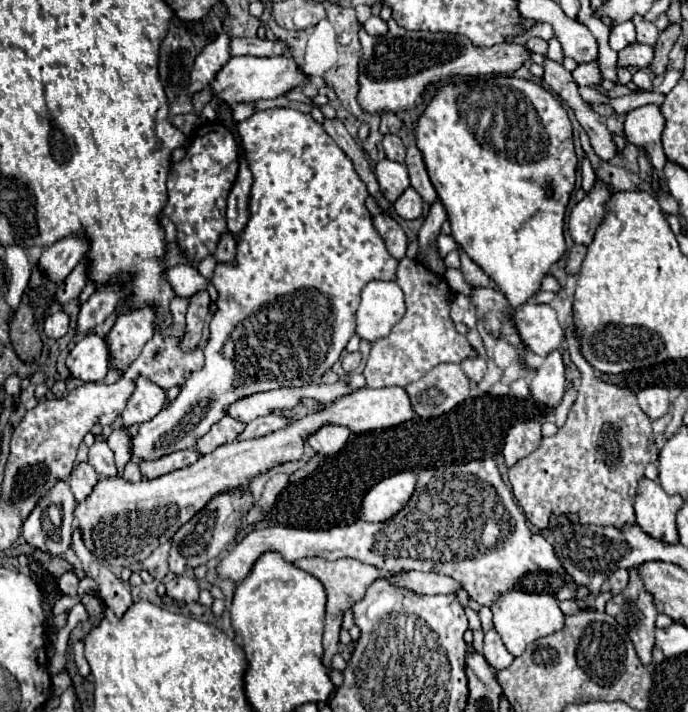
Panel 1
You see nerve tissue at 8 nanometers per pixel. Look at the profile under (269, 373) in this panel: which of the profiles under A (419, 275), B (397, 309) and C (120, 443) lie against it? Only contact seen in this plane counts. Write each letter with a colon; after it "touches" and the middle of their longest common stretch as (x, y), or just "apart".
A: touches (396, 270)
B: touches (360, 298)
C: touches (129, 444)

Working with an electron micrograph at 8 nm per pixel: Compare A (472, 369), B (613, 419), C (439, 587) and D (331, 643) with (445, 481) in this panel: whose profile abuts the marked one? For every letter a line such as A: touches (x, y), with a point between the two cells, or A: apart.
A: apart
B: touches (518, 504)
C: touches (426, 571)
D: touches (340, 558)

